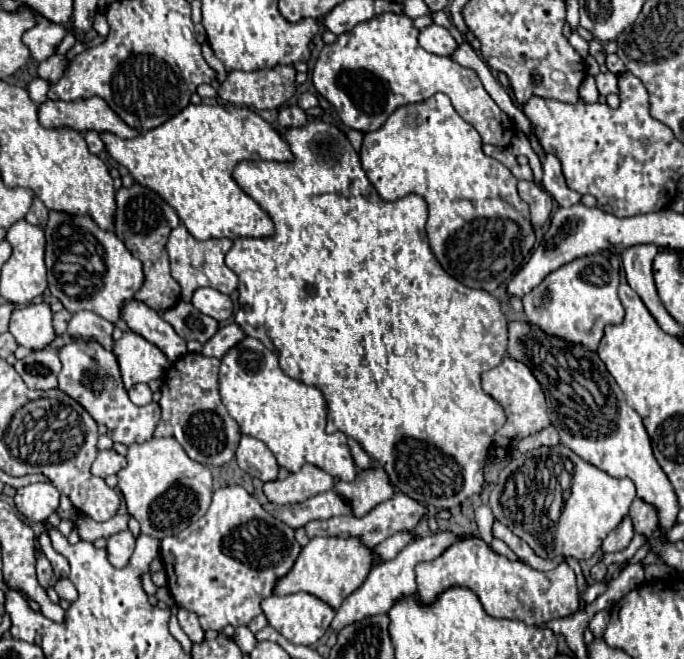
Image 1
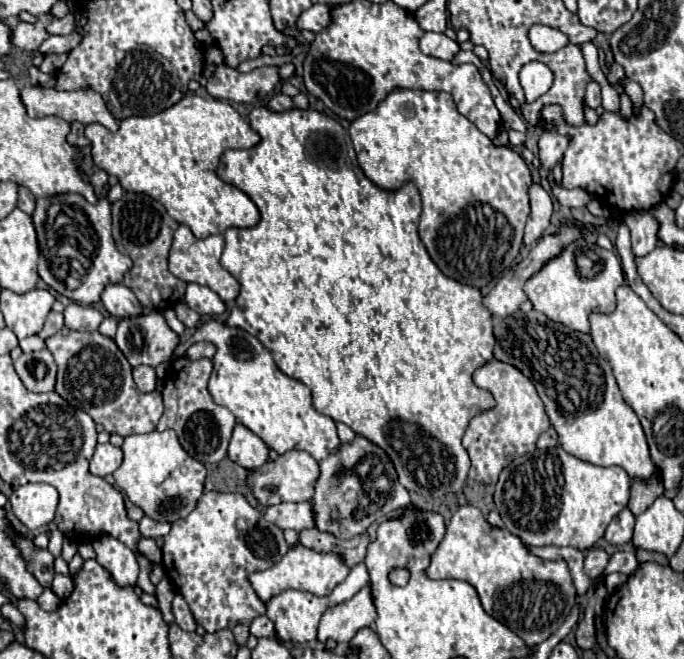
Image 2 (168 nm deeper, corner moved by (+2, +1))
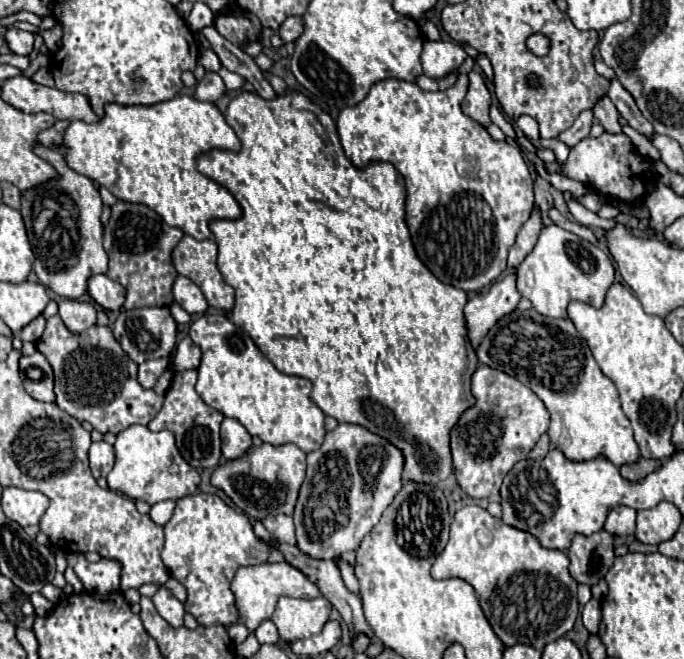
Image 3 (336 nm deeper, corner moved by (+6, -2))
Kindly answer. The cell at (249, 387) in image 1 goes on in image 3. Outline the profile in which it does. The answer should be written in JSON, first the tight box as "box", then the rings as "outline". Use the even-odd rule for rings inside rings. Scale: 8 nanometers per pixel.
{"box":[190,314,326,452],"outline":[[[204,314],[190,326],[190,338],[194,344],[202,350],[202,362],[198,366],[198,382],[196,392],[200,398],[220,410],[228,418],[236,418],[252,436],[258,436],[262,442],[272,446],[282,444],[296,444],[300,450],[314,452],[324,442],[326,430],[324,430],[324,414],[322,410],[310,400],[312,384],[298,376],[286,376],[274,368],[274,364],[256,348],[252,338],[234,326],[226,316],[222,314]]]}

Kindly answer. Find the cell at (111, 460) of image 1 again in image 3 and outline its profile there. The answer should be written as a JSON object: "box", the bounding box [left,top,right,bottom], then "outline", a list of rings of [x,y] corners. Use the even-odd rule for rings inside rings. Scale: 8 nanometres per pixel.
{"box":[90,442,114,478],"outline":[[[94,442],[90,446],[90,470],[94,478],[106,476],[114,466],[114,448],[106,442]]]}

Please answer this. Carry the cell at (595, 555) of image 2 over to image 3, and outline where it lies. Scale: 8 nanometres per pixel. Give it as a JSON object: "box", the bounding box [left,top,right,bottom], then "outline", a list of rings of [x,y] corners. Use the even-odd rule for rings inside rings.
{"box":[568,530,614,586],"outline":[[[600,530],[592,536],[578,534],[568,548],[570,574],[576,582],[594,586],[600,578],[606,576],[614,564],[614,536],[606,530]]]}

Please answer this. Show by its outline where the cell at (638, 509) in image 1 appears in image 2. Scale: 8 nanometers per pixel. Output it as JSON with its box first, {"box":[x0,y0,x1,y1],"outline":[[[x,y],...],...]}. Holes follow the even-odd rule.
{"box":[628,473,664,515],"outline":[[[654,473],[648,481],[632,479],[630,487],[632,487],[632,495],[630,495],[628,509],[632,509],[634,515],[640,515],[644,509],[648,509],[652,505],[652,501],[656,501],[656,497],[660,497],[664,493],[664,485],[662,485],[658,473]]]}

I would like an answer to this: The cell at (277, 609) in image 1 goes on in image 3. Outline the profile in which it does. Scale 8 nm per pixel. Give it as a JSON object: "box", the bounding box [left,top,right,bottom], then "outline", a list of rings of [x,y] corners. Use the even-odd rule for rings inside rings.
{"box":[272,596,332,642],"outline":[[[284,596],[276,604],[272,622],[278,628],[280,640],[296,642],[318,634],[326,624],[330,612],[332,612],[332,604],[324,596],[318,596],[314,600]]]}

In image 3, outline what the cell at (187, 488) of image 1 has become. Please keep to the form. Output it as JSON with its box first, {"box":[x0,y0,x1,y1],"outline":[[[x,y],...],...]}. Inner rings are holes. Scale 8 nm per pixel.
{"box":[108,426,200,504],"outline":[[[130,426],[118,434],[114,450],[116,464],[108,474],[108,488],[126,494],[132,500],[144,500],[148,504],[180,500],[196,492],[200,484],[200,474],[184,462],[174,444],[174,436],[168,430],[150,432],[146,426]]]}

